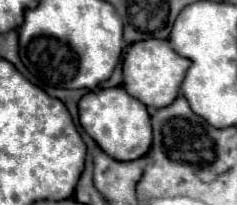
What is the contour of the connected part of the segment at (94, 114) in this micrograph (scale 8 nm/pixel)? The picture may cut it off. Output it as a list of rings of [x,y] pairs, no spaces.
[[[123,87],[97,89],[83,95],[79,101],[79,121],[85,133],[93,137],[97,145],[117,161],[133,161],[143,157],[153,141],[147,107],[141,101],[135,101],[135,97],[131,97]]]

